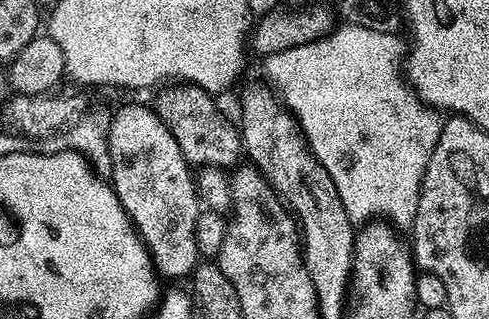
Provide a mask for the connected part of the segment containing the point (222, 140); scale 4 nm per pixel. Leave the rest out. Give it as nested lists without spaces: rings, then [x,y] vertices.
[[[171,83],[153,100],[155,114],[163,120],[165,127],[177,139],[183,158],[195,167],[217,165],[228,167],[241,157],[241,133],[227,122],[227,117],[215,106],[216,98],[201,87],[190,83]]]

